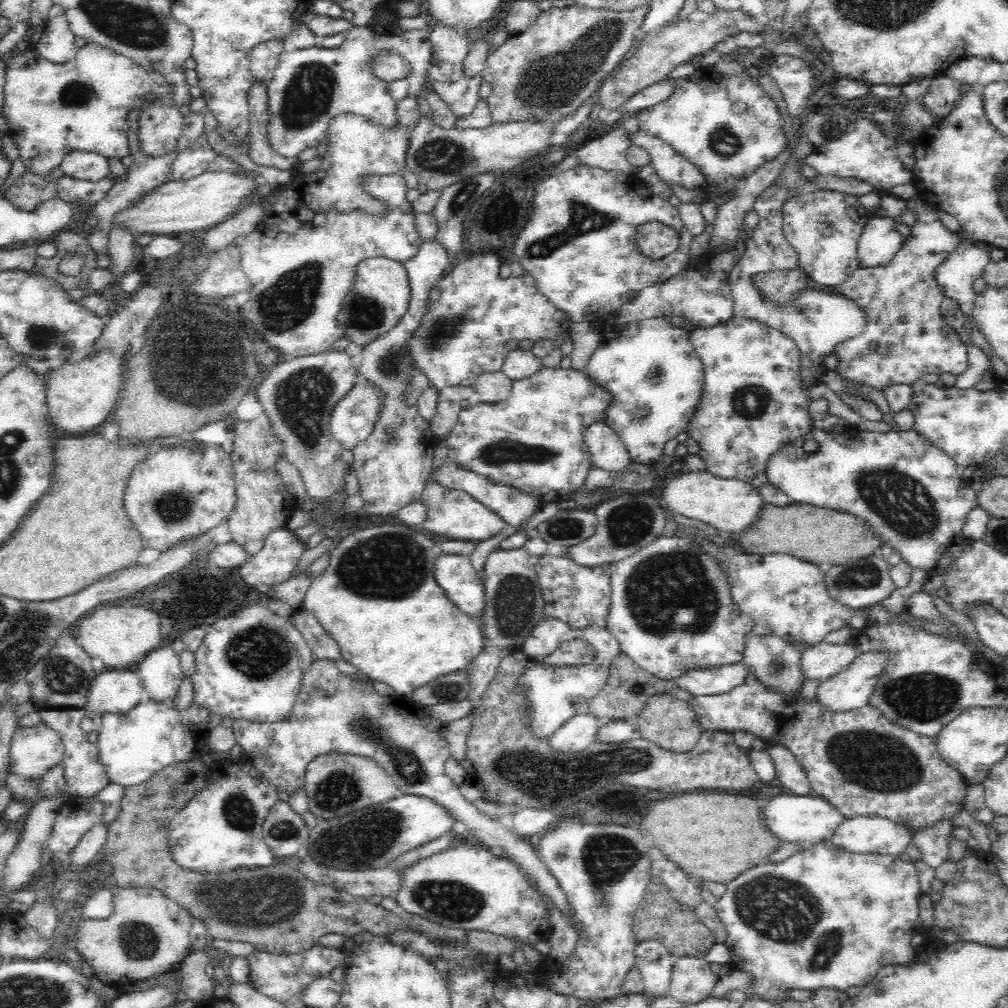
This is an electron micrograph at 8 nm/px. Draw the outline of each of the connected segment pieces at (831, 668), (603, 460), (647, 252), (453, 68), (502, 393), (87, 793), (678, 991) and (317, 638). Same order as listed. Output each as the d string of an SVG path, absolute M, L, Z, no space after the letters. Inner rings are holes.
M850 642L842 645L827 643L805 648L799 658L801 684L806 682L824 682L850 668L851 662L858 656Z
M604 421L588 426L584 430L584 440L592 468L606 472L624 472L634 464L620 437Z
M650 221L639 224L636 228L637 247L648 261L659 261L678 248L679 234L672 225Z
M433 26L429 34L431 61L427 68L429 79L454 82L460 78L470 42L466 33L445 26Z
M501 371L483 372L476 378L471 388L480 395L482 403L493 403L510 397L514 380Z
M39 709L43 723L59 734L63 746L61 765L66 781L65 792L69 798L90 799L96 796L109 782L103 764L99 761L98 750L81 731L79 722L86 714L85 709Z
M675 958L668 995L682 1006L695 1006L712 997L718 981L719 976L710 969L710 963L703 958Z
M304 608L292 614L291 622L301 632L311 648L312 660L334 660L339 656L336 641L320 626L320 623Z

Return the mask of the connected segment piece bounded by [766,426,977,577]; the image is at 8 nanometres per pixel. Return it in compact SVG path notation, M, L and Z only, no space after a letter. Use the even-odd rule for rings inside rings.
M850 426L842 434L813 429L784 447L766 468L770 484L787 494L791 504L800 503L857 516L881 540L883 546L896 550L911 570L919 568L928 577L937 573L944 576L964 548L972 544L965 537L957 547L954 538L962 535L968 514L977 506L976 487L961 474L957 463L940 446L934 445L914 427L901 430L893 426L888 432L876 432ZM806 440L817 440L820 450L813 454L804 452L802 446Z

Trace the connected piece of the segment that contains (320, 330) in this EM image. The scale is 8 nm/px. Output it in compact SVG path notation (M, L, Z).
M399 174L370 176L364 180L362 187L376 199L390 205L390 212L386 216L374 218L357 210L344 214L326 210L316 214L310 225L302 225L296 234L284 231L274 233L266 228L240 235L231 242L239 248L239 263L251 286L248 300L241 306L242 316L252 324L252 328L256 328L258 334L262 334L260 338L264 338L263 346L270 346L271 350L292 356L293 359L335 350L334 343L345 337L344 330L339 327L339 317L346 296L354 290L358 264L372 257L391 258L404 264L418 254L421 240L416 228L416 214L412 203L406 199L409 188L403 177Z

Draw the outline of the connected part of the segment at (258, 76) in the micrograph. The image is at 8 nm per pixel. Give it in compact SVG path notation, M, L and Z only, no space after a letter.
M276 39L276 40L267 40L266 42L257 44L255 47L252 47L249 50L249 67L251 70L251 75L253 76L254 82L258 84L263 84L265 90L268 90L272 78L274 78L274 70L280 60L280 56L286 52L286 39Z

